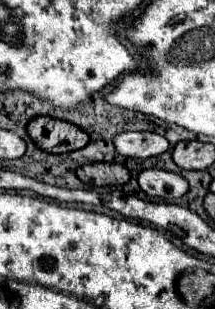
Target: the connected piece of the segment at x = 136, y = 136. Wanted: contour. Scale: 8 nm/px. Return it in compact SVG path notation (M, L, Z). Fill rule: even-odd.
M126 131L118 133L112 139L116 151L124 157L136 157L136 159L148 159L154 155L162 155L170 149L170 143L166 137L152 133L152 131Z

